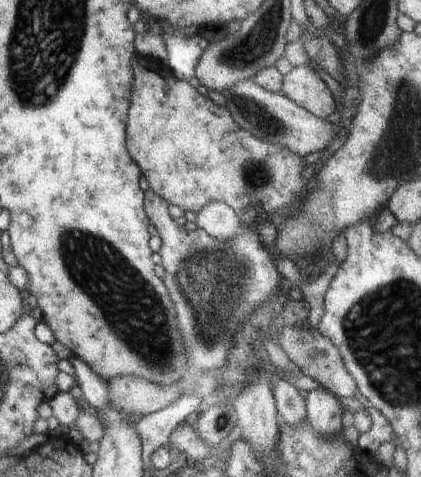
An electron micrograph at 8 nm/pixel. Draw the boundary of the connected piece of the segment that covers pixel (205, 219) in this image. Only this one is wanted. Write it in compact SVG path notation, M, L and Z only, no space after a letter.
M213 201L205 205L197 213L196 225L213 239L221 239L221 241L233 241L242 230L237 213L227 203L221 201Z

